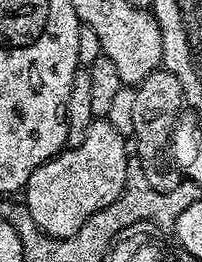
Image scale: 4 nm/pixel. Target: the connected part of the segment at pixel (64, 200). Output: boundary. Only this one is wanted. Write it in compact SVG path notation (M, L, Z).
M96 117L86 129L82 145L69 147L34 169L30 181L22 188L22 201L30 209L30 217L34 217L39 231L52 239L65 239L78 233L94 213L115 201L113 196L124 179L122 138L107 117Z

